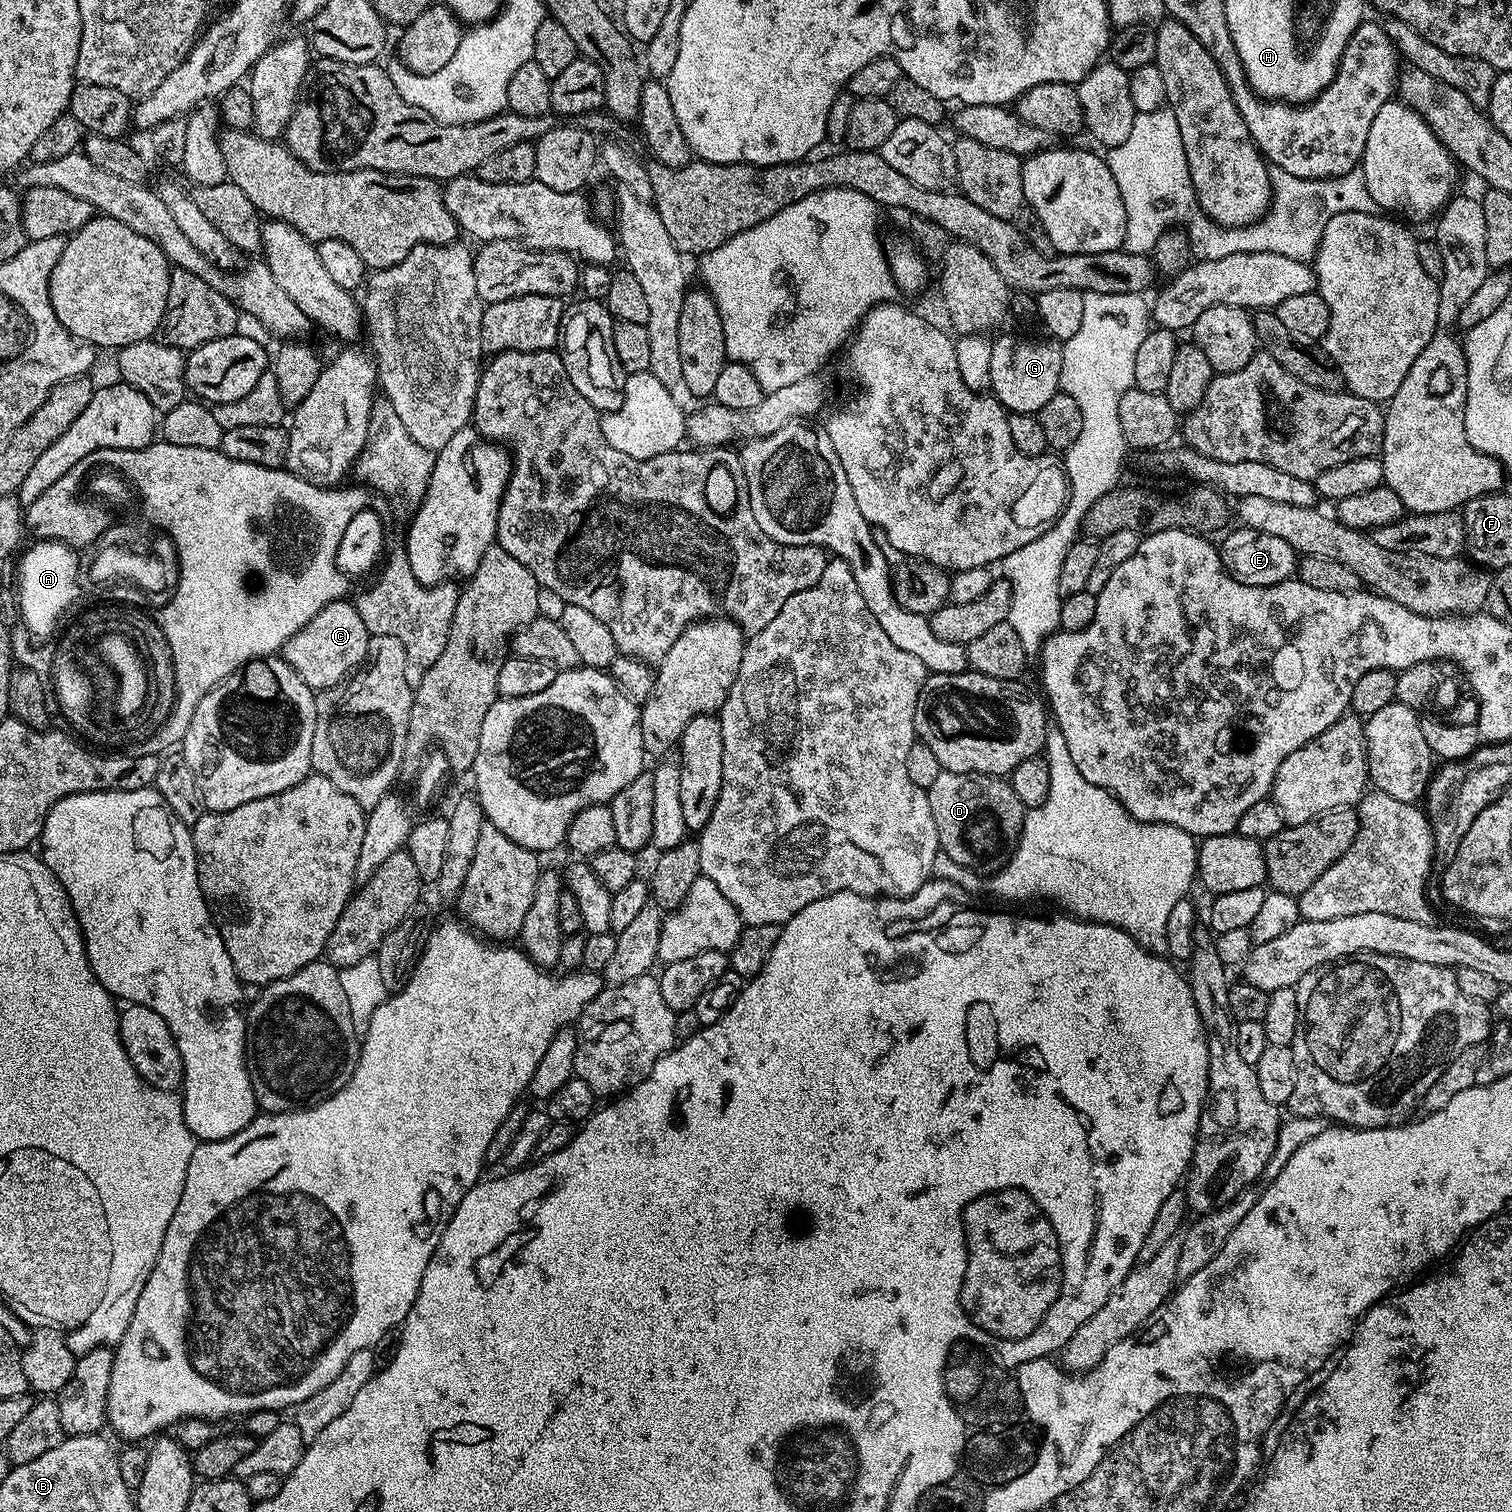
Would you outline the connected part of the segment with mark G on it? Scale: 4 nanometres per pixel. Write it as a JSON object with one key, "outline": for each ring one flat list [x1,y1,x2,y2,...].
{"outline":[[1000,336,992,340,990,389,999,407,1008,412,1039,414,1042,406,1060,391,1063,347,1051,338,1027,340,1024,336]]}

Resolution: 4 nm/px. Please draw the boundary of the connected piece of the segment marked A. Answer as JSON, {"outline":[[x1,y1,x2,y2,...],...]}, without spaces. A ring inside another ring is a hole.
{"outline":[[35,541,24,554,18,571,17,595,20,598,20,614,33,637,50,635,56,628,60,616,80,598,79,553,60,541]]}

